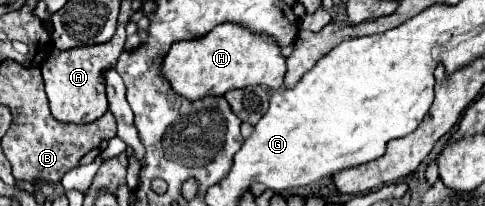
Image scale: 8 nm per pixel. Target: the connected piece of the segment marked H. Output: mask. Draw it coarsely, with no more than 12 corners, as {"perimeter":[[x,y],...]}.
{"perimeter":[[240,24],[172,44],[160,74],[192,102],[256,84],[286,58]]}

